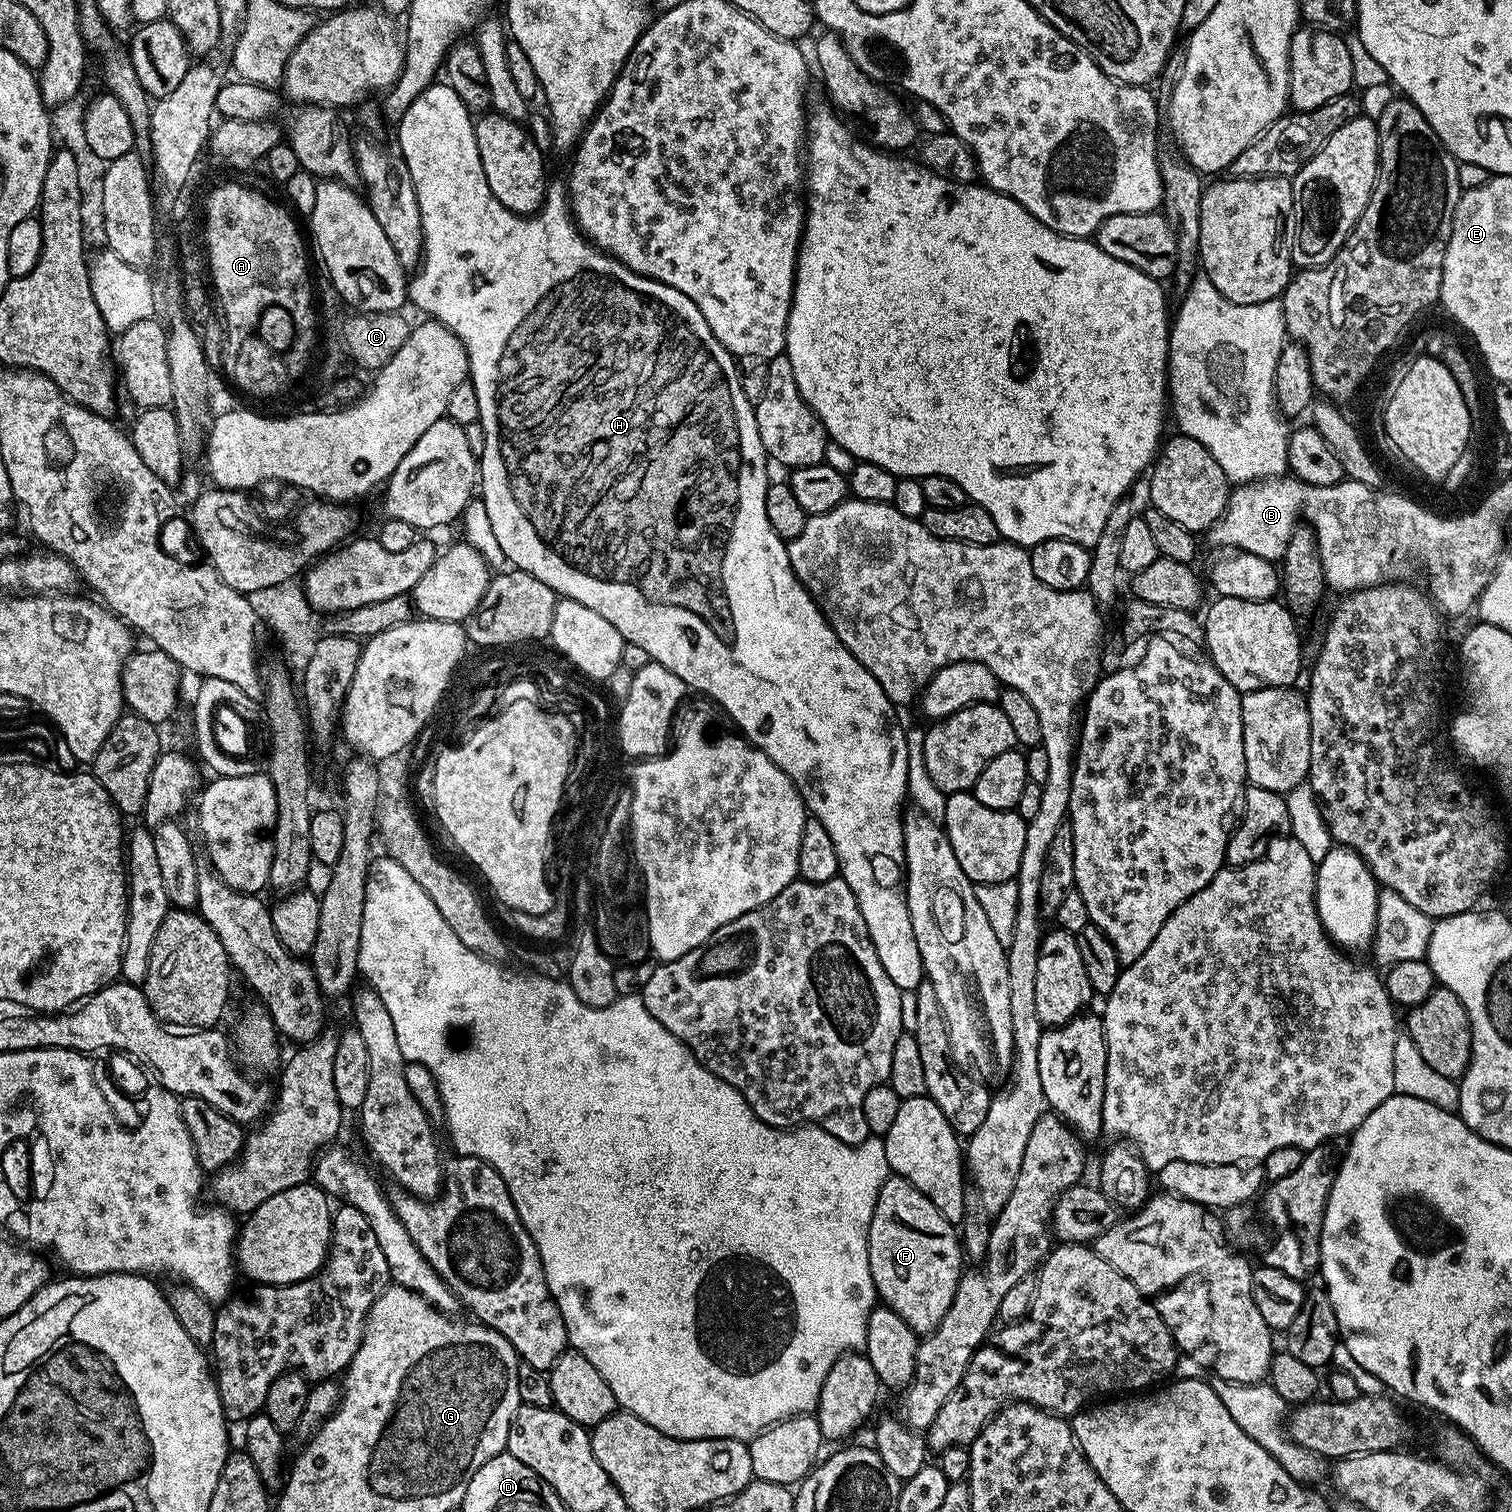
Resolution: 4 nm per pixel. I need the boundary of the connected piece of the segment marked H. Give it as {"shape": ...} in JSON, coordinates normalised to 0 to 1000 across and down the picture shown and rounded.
{"shape":[[[286,54],[284,58],[279,60],[279,62],[276,62],[276,65],[272,66],[269,75],[263,80],[263,85],[265,85],[265,98],[263,97],[263,101],[264,103],[267,104],[269,110],[271,112],[271,118],[274,120],[274,126],[276,128],[276,139],[279,139],[279,152],[280,153],[279,177],[274,181],[274,183],[276,182],[275,185],[274,183],[274,189],[271,190],[270,198],[272,200],[275,200],[281,206],[280,208],[281,210],[287,211],[291,214],[294,214],[307,228],[307,231],[310,235],[310,248],[311,253],[313,255],[313,261],[316,261],[317,278],[321,288],[321,294],[316,301],[316,328],[317,330],[320,331],[322,341],[324,343],[325,350],[327,351],[327,354],[329,356],[329,360],[331,361],[332,366],[334,367],[335,372],[339,376],[356,382],[356,385],[361,385],[361,388],[364,388],[364,390],[366,390],[368,395],[384,398],[385,401],[389,401],[394,405],[397,406],[398,409],[401,409],[401,411],[403,411],[403,413],[409,417],[409,419],[411,420],[413,424],[419,427],[425,427],[425,430],[427,430],[429,437],[440,440],[440,443],[448,446],[448,448],[451,448],[451,451],[457,457],[458,455],[459,457],[464,458],[464,460],[469,460],[471,463],[474,463],[479,468],[479,472],[487,479],[486,481],[489,482],[492,489],[497,494],[503,495],[505,497],[526,518],[526,521],[529,523],[529,527],[532,529],[532,535],[536,539],[540,540],[541,544],[544,544],[544,546],[546,546],[546,552],[549,552],[549,554],[552,557],[552,562],[554,565],[554,570],[556,571],[555,581],[558,582],[560,586],[562,586],[562,589],[565,589],[565,594],[567,597],[567,602],[570,602],[570,607],[573,607],[573,615],[575,615],[575,620],[578,623],[578,628],[581,628],[581,636],[583,636],[583,642],[586,642],[586,644],[589,644],[589,649],[591,649],[591,652],[594,652],[597,655],[604,655],[608,651],[612,650],[612,646],[611,644],[611,634],[607,628],[607,623],[604,623],[604,612],[602,612],[601,588],[599,587],[598,541],[597,539],[599,534],[598,529],[599,532],[599,527],[601,526],[601,488],[599,481],[599,479],[597,480],[593,477],[593,469],[591,468],[590,463],[586,462],[583,454],[581,454],[578,446],[575,446],[575,443],[573,443],[573,440],[570,440],[570,438],[567,438],[567,435],[565,435],[565,433],[562,433],[562,430],[560,430],[560,427],[554,422],[554,419],[552,419],[552,417],[548,413],[548,409],[542,405],[542,401],[540,400],[537,394],[532,390],[532,386],[528,383],[522,374],[521,359],[517,357],[515,353],[512,353],[512,351],[509,348],[509,343],[507,343],[507,324],[509,319],[509,315],[508,315],[509,304],[504,295],[504,290],[501,287],[499,269],[495,265],[493,261],[491,261],[491,253],[489,252],[489,244],[487,239],[484,233],[479,231],[478,226],[475,226],[475,224],[472,224],[470,216],[467,216],[467,210],[464,210],[464,205],[462,205],[460,200],[456,197],[454,197],[454,194],[451,194],[435,185],[423,183],[421,180],[417,180],[413,174],[407,172],[405,169],[403,169],[402,167],[399,167],[397,164],[395,164],[391,159],[388,158],[386,154],[384,153],[377,140],[376,130],[372,126],[371,126],[372,128],[368,127],[368,126],[363,126],[360,137],[353,143],[343,143],[337,139],[335,139],[335,136],[332,136],[332,134],[329,134],[329,131],[327,131],[327,126],[324,126],[324,120],[321,120],[321,115],[319,115],[319,104],[316,104],[316,94],[315,93],[315,83],[313,77],[308,73],[308,70],[306,70],[303,62],[300,62],[300,60],[296,54]]]}

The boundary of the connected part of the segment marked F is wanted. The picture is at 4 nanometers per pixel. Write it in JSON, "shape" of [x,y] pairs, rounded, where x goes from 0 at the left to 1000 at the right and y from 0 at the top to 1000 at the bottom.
{"shape":[[[592,776],[588,777],[582,786],[579,793],[579,800],[574,812],[574,831],[575,832],[575,843],[579,849],[581,859],[587,864],[592,866],[607,882],[616,882],[619,880],[623,872],[626,872],[626,866],[631,861],[632,851],[636,843],[636,822],[634,817],[633,810],[622,802],[601,780],[597,780]]]}

